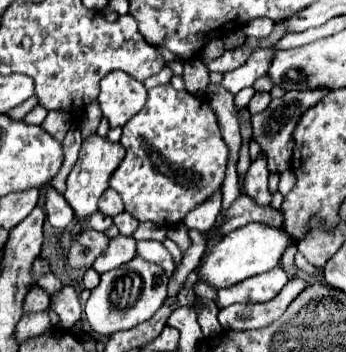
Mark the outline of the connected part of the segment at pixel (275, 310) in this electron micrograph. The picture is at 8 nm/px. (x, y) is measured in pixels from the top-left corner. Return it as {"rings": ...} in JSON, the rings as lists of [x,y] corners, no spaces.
{"rings":[[[296,278],[290,280],[282,292],[266,304],[234,304],[228,308],[222,308],[218,312],[218,322],[224,330],[250,330],[250,328],[264,328],[270,326],[274,320],[278,320],[288,304],[308,286],[306,280]]]}

